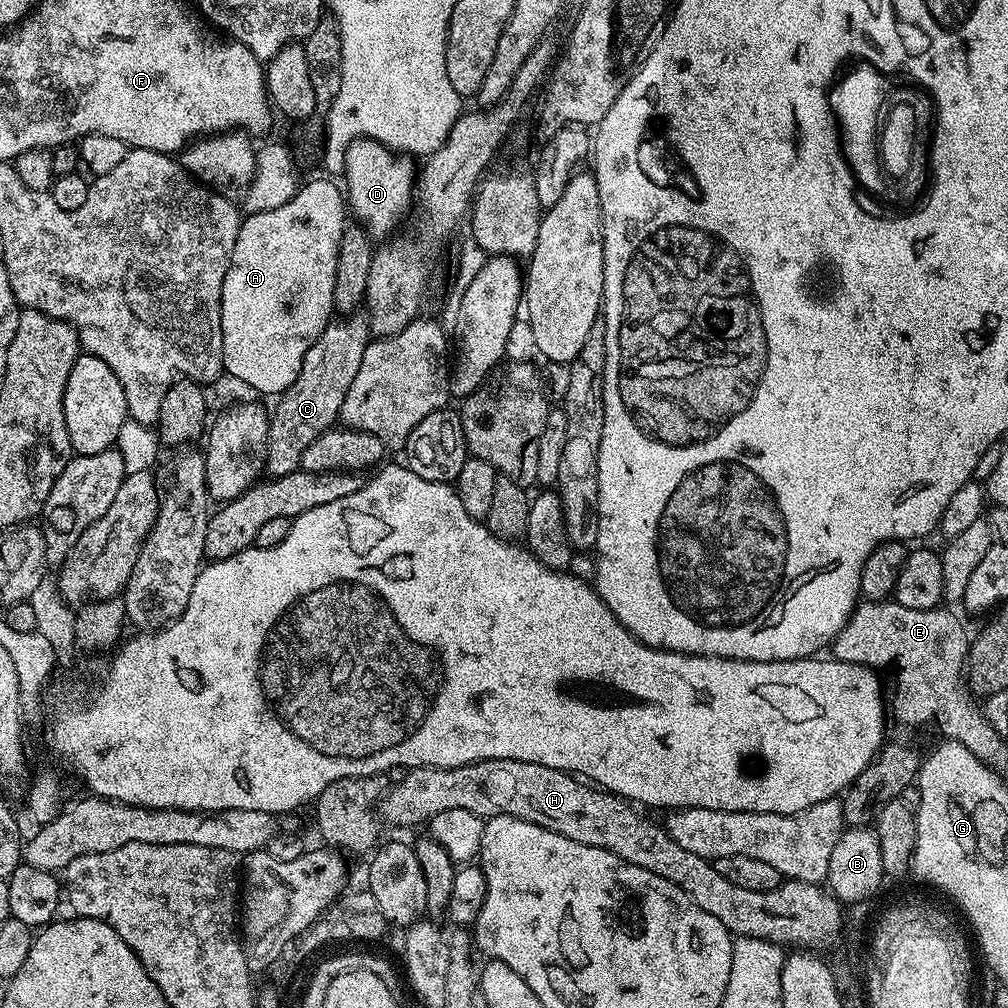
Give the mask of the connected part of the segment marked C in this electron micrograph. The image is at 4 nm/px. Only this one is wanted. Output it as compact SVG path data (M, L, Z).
M348 314L329 322L314 346L306 350L298 378L294 378L291 386L280 393L275 401L276 409L273 407L270 412L264 463L269 477L297 471L302 454L306 454L306 446L339 421L342 402L346 402L346 390L350 390L350 382L354 382L354 374L358 374L358 366L362 366L362 354L366 354L369 339L367 315Z

